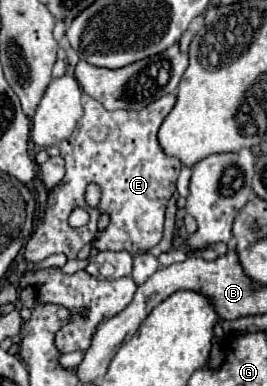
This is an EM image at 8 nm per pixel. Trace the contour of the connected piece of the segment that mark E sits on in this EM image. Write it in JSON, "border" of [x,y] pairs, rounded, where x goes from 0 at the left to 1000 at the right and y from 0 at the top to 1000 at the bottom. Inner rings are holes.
{"border":[[[622,244],[517,290],[412,290],[345,254],[315,269],[315,295],[285,321],[277,347],[225,368],[225,394],[247,415],[247,456],[210,487],[187,492],[165,580],[127,601],[90,642],[105,679],[157,679],[195,658],[285,668],[300,642],[322,632],[345,632],[360,648],[479,648],[487,658],[509,658],[517,648],[554,648],[607,622],[614,544],[659,497],[659,461],[674,451],[682,420],[607,389],[584,347],[652,269],[659,244]],[[330,477],[367,477],[382,492],[382,513],[360,539],[330,534],[315,518]],[[277,528],[330,544],[330,585],[255,585],[255,560]],[[382,554],[412,560],[412,575],[390,596],[367,591]]]}

